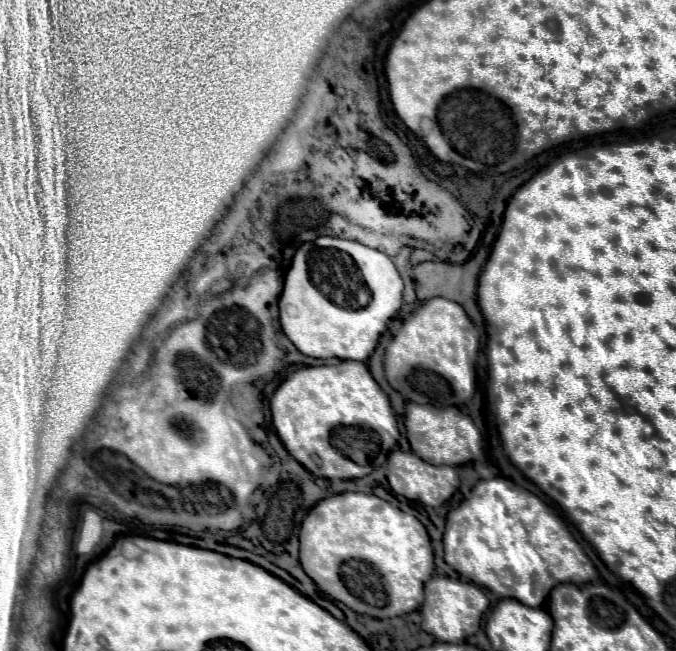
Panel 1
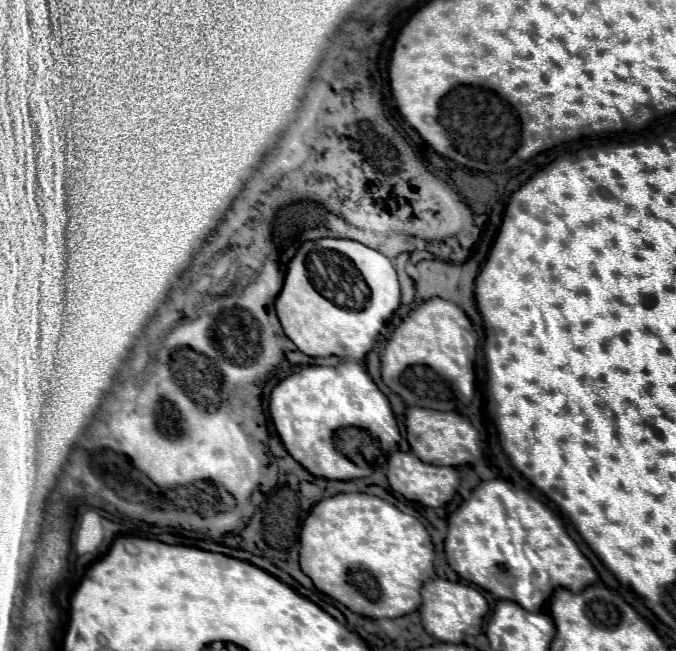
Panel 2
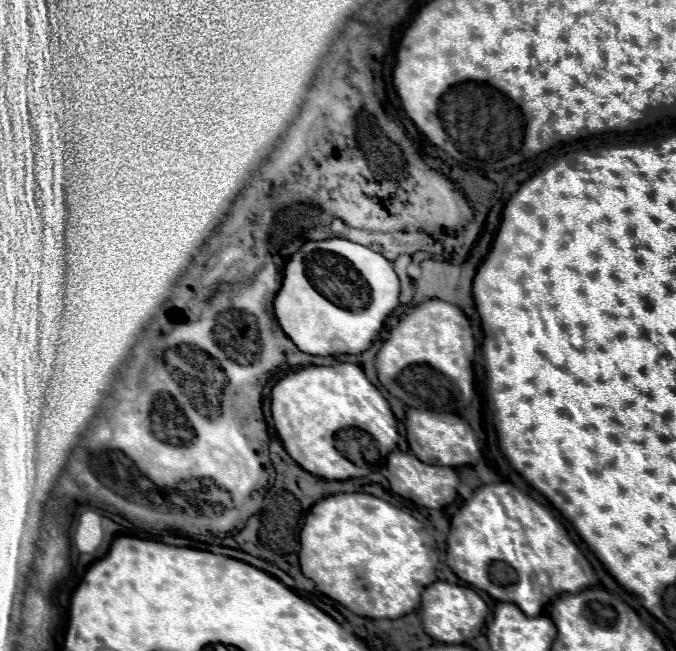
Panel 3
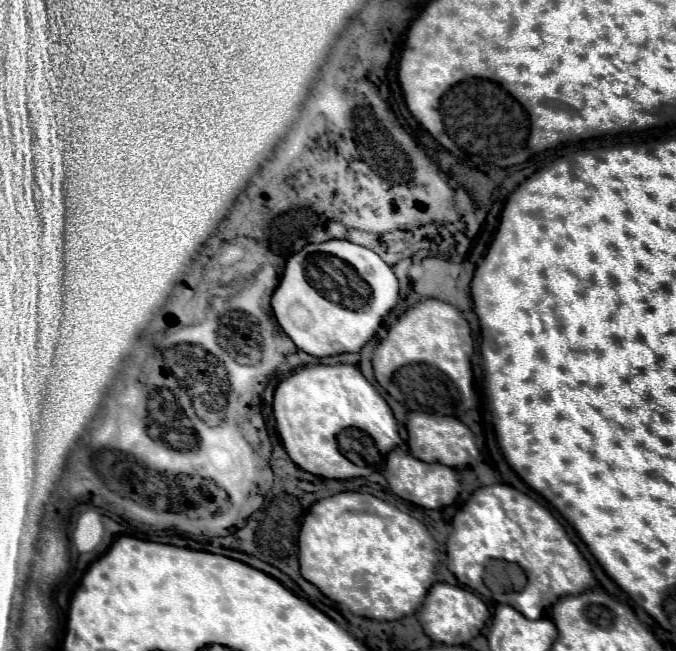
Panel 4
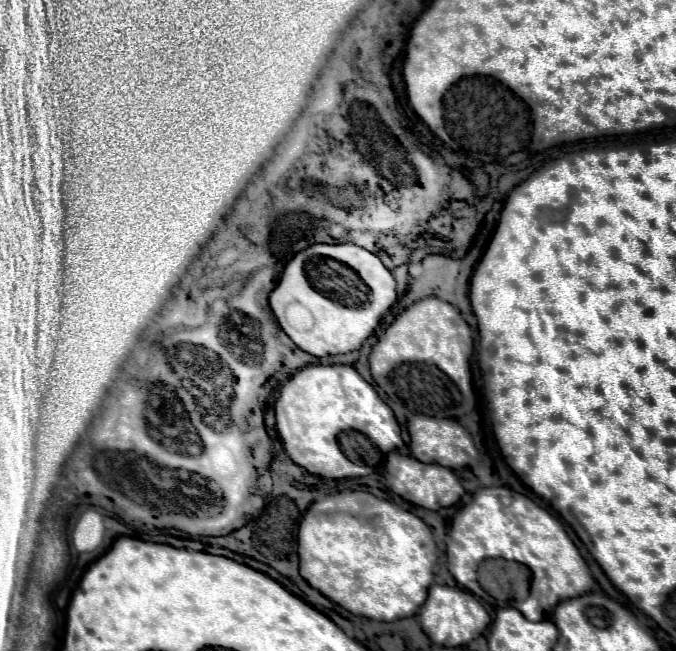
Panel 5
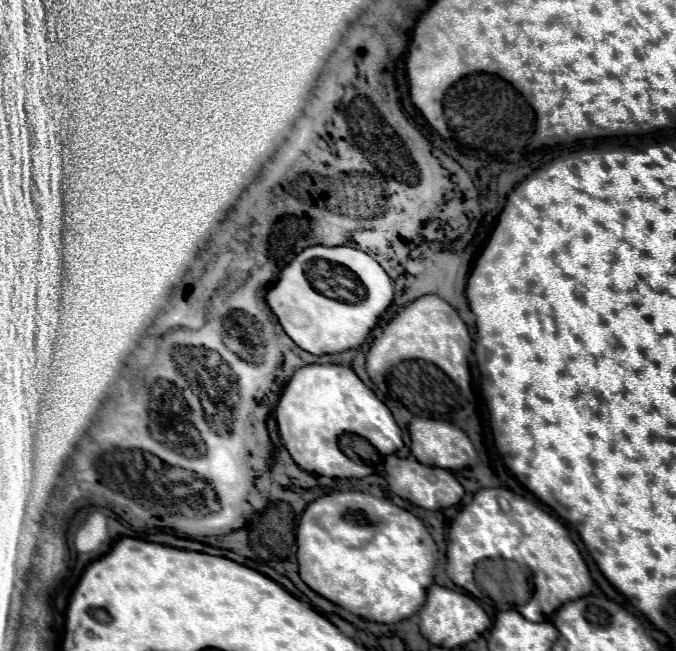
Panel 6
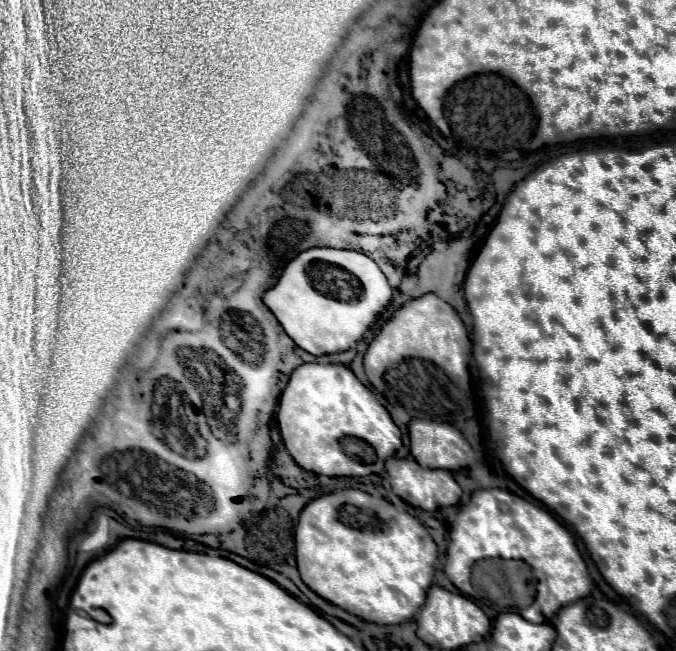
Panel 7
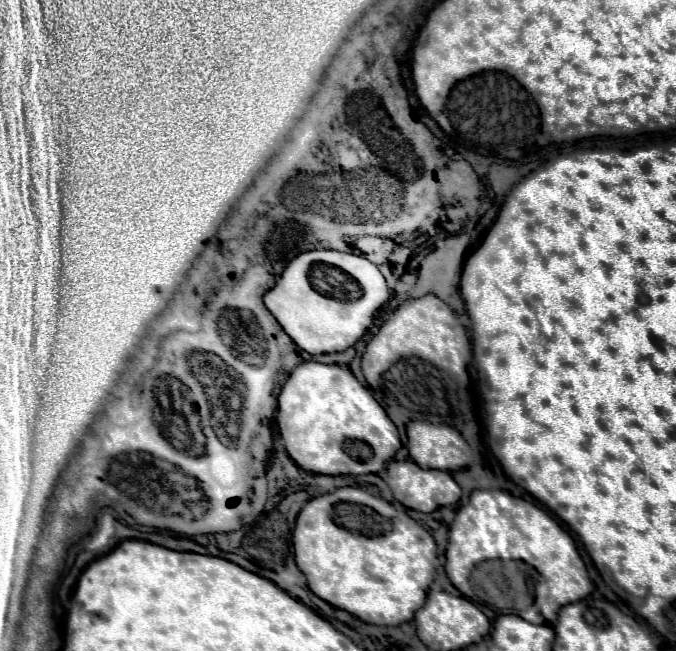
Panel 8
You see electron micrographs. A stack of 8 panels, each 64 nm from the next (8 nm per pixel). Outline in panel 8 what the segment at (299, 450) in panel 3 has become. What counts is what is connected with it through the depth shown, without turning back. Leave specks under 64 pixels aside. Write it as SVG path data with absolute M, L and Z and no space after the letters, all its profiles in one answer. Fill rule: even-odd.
M302 362L296 366L282 386L282 392L278 396L278 414L276 422L280 428L280 434L284 438L284 446L290 454L290 458L304 468L306 472L314 474L380 474L386 466L386 462L400 450L400 438L398 430L384 412L384 408L374 400L368 388L364 388L356 376L350 372L348 366L338 366L338 364L320 364L320 362ZM344 440L364 440L366 444L372 446L374 456L368 462L354 462L350 456L344 452L342 444Z

